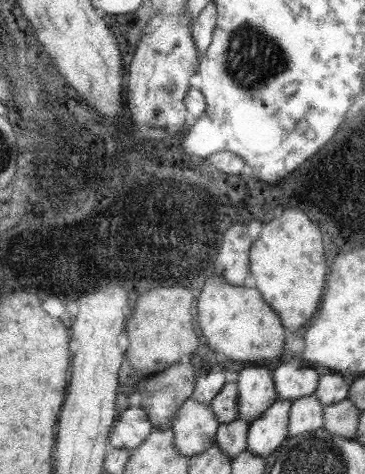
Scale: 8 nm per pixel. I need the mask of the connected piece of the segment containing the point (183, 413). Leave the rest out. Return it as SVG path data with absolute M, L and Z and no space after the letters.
M188 398L176 412L171 430L175 434L176 450L184 457L197 457L215 444L219 422L210 405Z

